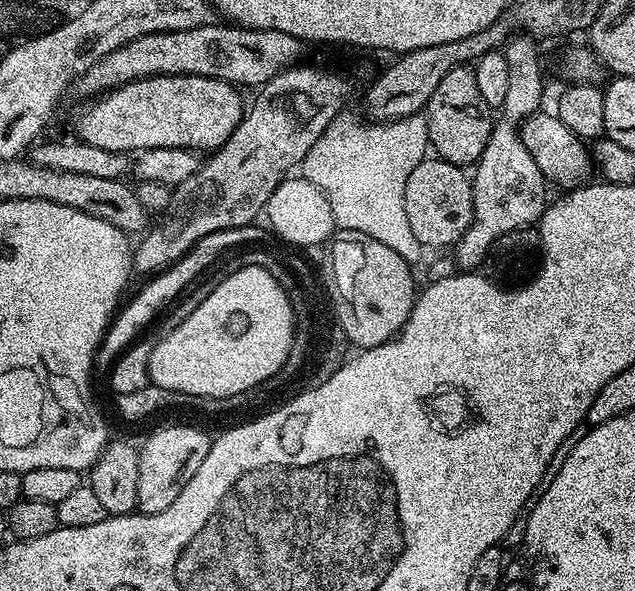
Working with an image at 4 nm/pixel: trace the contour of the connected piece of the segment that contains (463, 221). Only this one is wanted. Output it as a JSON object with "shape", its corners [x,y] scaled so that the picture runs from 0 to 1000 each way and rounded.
{"shape":[[[693,267],[663,271],[660,281],[647,288],[647,301],[641,301],[638,354],[647,396],[654,396],[671,421],[718,415],[745,374],[745,315],[734,286]]]}

